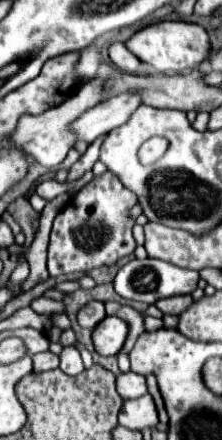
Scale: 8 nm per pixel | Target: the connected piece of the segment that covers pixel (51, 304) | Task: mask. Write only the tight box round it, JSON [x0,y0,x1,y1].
[29,297,63,313]

